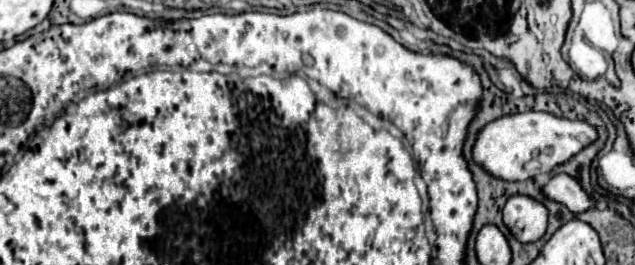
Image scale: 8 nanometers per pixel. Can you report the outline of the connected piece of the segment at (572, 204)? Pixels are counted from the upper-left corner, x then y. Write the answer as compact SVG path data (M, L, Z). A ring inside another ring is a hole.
M556 174L552 176L544 186L542 186L542 194L558 204L564 204L570 212L578 214L588 210L590 206L594 206L596 202L590 200L590 196L582 190L580 182L568 174Z

